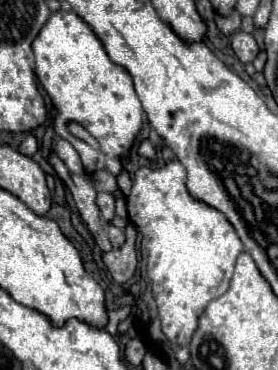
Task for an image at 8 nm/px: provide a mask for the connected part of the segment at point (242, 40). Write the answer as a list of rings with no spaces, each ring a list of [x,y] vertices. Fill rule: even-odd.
[[[235,32],[231,36],[231,46],[241,62],[253,62],[259,52],[259,46],[257,46],[253,34],[247,34],[247,32]]]

